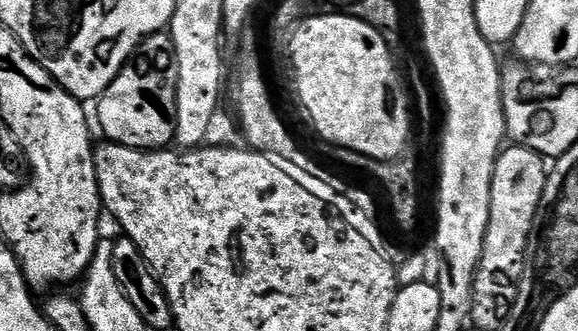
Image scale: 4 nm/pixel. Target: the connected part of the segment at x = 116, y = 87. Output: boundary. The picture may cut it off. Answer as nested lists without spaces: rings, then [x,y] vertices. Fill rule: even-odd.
[[[168,32],[159,34],[151,34],[140,43],[140,47],[136,49],[135,54],[128,59],[128,63],[118,72],[116,79],[110,84],[110,88],[106,88],[106,92],[100,95],[98,105],[100,105],[100,126],[104,129],[104,138],[109,142],[117,142],[120,146],[129,146],[135,150],[162,150],[173,145],[176,137],[176,85],[178,84],[178,56],[174,52],[174,44],[172,43],[172,35]]]

